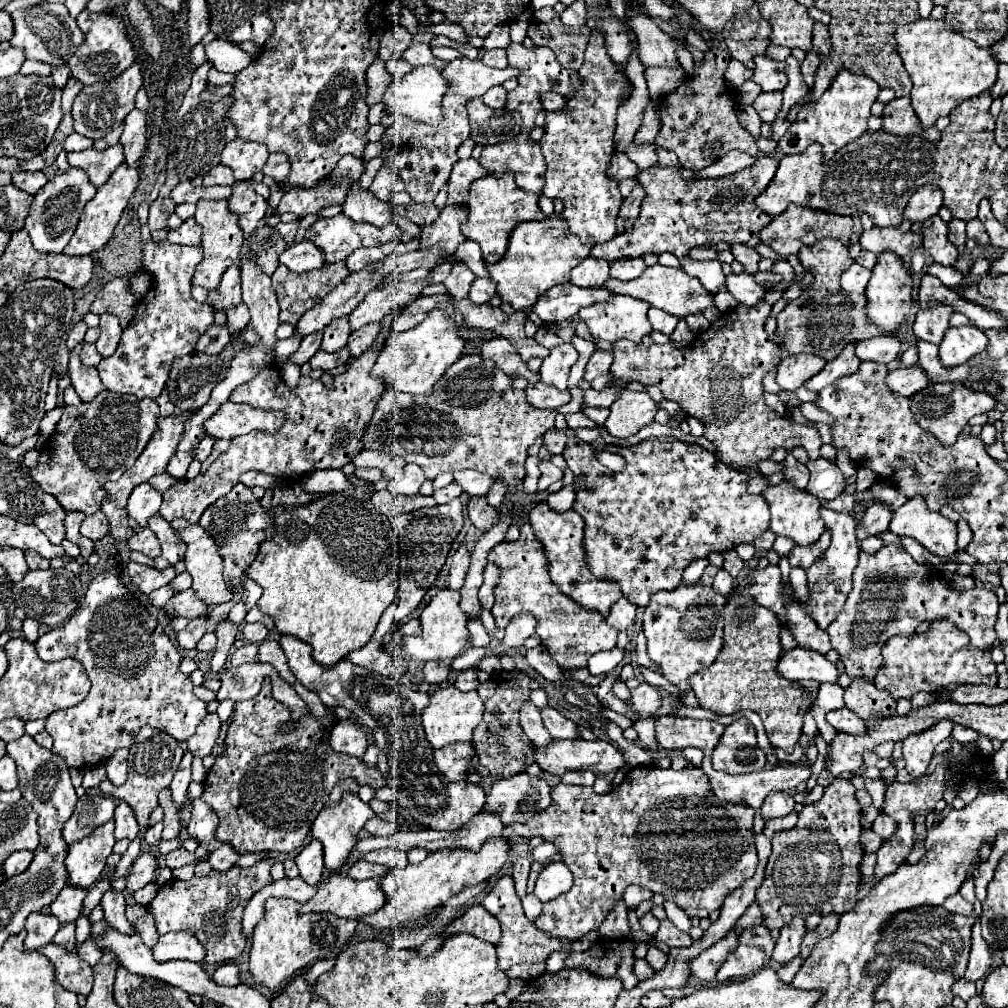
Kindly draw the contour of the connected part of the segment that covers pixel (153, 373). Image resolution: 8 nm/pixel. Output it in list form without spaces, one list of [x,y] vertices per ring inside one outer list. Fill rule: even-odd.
[[[150,241],[146,245],[142,265],[148,265],[146,269],[154,275],[152,289],[138,303],[132,323],[122,331],[116,353],[98,363],[98,373],[106,389],[116,393],[132,393],[138,399],[156,399],[164,389],[172,361],[192,353],[198,337],[212,327],[214,309],[206,303],[194,301],[190,295],[192,275],[200,261],[200,247],[176,247],[168,241],[162,245]]]

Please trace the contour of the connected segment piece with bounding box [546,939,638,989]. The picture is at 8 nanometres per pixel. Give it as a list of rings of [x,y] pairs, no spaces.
[[[608,939],[608,943],[596,943],[596,947],[590,947],[588,951],[552,953],[546,961],[546,971],[558,973],[562,969],[586,969],[596,977],[620,979],[624,989],[632,989],[638,983],[632,965],[632,947],[626,943],[626,939]]]

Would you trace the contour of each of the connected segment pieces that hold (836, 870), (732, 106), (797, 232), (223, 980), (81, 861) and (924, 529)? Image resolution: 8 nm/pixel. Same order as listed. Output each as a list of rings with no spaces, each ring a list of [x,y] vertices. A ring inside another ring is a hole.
[[[834,779],[824,797],[806,805],[798,813],[796,827],[780,831],[772,839],[772,855],[766,865],[766,877],[756,891],[756,903],[762,909],[768,929],[778,927],[778,919],[788,923],[794,917],[808,917],[812,913],[846,913],[858,903],[858,885],[862,881],[860,861],[864,851],[860,847],[860,813],[862,807],[856,799],[856,789],[850,779]],[[778,901],[798,901],[798,905],[780,907]]]
[[[708,49],[704,53],[704,63],[695,66],[694,73],[688,75],[676,91],[666,95],[660,105],[662,127],[654,143],[674,151],[684,169],[704,169],[708,163],[714,163],[734,149],[750,155],[758,153],[752,135],[738,123],[736,101],[726,93],[724,71],[728,61],[730,53],[726,49]]]
[[[788,207],[784,213],[780,213],[778,217],[772,219],[770,225],[766,225],[760,231],[760,241],[764,245],[768,245],[776,255],[780,255],[782,259],[788,259],[790,255],[800,253],[800,249],[804,245],[814,245],[826,237],[838,239],[842,241],[846,247],[850,245],[850,235],[852,235],[852,219],[850,217],[842,217],[842,215],[832,215],[832,213],[824,213],[824,211],[812,211],[810,207]]]
[[[232,963],[222,965],[222,967],[218,967],[218,969],[214,971],[212,979],[214,979],[214,983],[216,983],[216,985],[228,985],[228,987],[238,985],[238,983],[240,983],[238,967],[236,967],[236,965],[232,965]]]
[[[108,821],[106,825],[92,831],[92,835],[82,839],[80,843],[70,845],[66,857],[70,885],[80,889],[92,887],[98,881],[104,869],[104,861],[112,853],[114,843],[114,823]]]
[[[918,495],[906,501],[894,511],[890,531],[900,537],[912,537],[922,543],[934,555],[946,557],[958,551],[956,547],[956,523],[934,513],[926,507],[926,501]]]

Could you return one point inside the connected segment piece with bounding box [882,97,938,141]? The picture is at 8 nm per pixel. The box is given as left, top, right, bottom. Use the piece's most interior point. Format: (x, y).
(898, 118)

